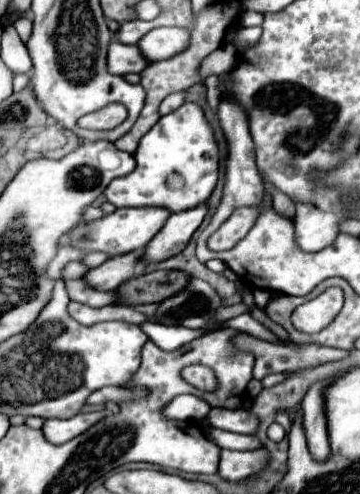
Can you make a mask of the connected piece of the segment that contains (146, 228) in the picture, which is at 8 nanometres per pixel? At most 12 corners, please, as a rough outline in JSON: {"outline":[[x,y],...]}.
{"outline":[[117,209],[65,243],[111,257],[143,251],[169,209]]}

